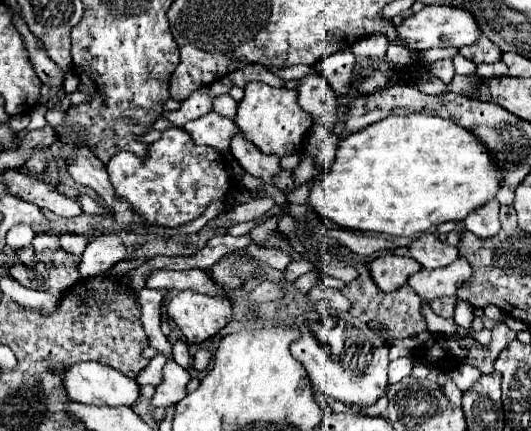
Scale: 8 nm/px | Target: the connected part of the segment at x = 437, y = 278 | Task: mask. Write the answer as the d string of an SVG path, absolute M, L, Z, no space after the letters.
M458 257L450 267L438 267L434 271L420 269L418 273L410 275L408 285L426 301L432 301L436 297L456 295L458 287L470 279L470 263L466 263L466 257Z

